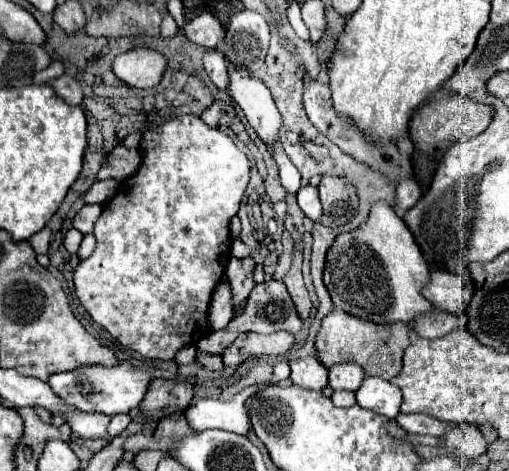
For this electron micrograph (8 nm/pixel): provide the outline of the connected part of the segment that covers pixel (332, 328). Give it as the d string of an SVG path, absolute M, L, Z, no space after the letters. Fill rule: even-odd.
M332 310L324 316L320 332L316 336L316 356L318 360L330 368L340 362L356 362L364 368L366 376L380 376L384 380L392 380L402 370L402 356L410 346L410 330L402 322L394 324L374 324L370 320L362 320L358 316L350 316L342 310Z

